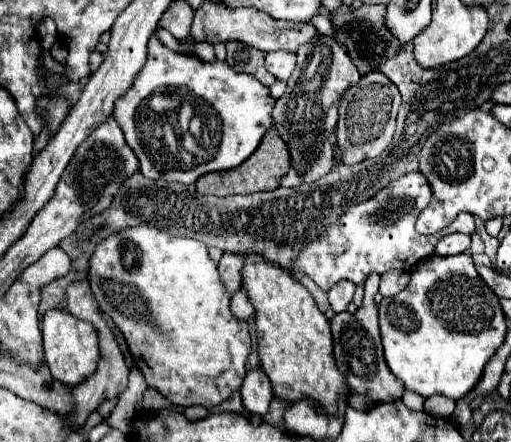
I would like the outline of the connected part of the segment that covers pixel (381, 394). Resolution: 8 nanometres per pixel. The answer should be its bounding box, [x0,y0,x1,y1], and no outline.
[331,274,403,402]

